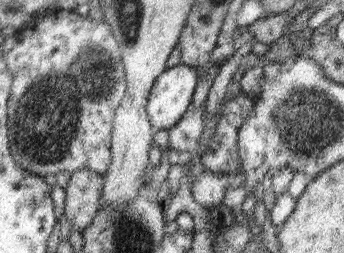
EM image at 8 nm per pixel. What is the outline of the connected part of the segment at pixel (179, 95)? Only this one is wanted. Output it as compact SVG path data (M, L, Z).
M178 64L165 69L154 81L147 100L147 116L155 130L171 129L191 106L199 73L195 68Z

